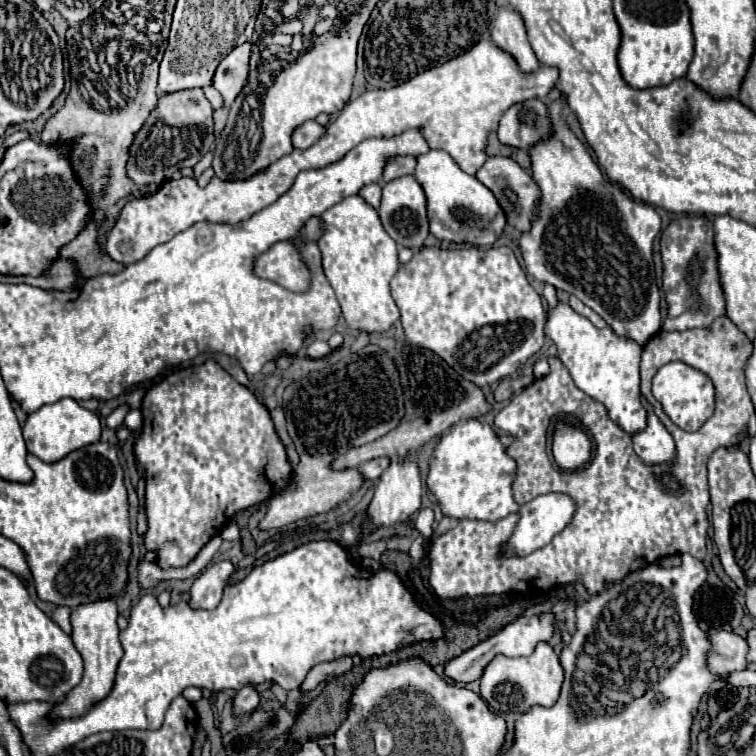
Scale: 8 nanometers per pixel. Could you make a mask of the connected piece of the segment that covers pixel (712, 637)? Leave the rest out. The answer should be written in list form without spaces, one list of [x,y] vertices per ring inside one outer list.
[[[714,630],[708,634],[708,640],[712,642],[710,652],[706,654],[710,672],[714,672],[716,676],[724,676],[746,668],[748,644],[742,636],[728,630]]]

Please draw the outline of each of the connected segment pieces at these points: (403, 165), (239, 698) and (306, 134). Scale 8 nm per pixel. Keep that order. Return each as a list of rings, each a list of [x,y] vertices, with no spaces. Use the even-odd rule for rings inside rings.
[[[392,156],[392,158],[388,158],[388,162],[384,166],[382,180],[390,182],[398,176],[414,174],[414,166],[416,166],[416,156]]]
[[[244,686],[236,696],[234,696],[234,716],[240,718],[240,716],[248,716],[256,710],[258,706],[258,692],[254,690],[254,686]]]
[[[308,120],[308,122],[304,122],[302,126],[298,126],[298,128],[294,130],[294,134],[292,134],[292,144],[294,144],[294,148],[304,150],[304,148],[314,146],[324,134],[326,134],[326,126],[318,124],[316,120]]]

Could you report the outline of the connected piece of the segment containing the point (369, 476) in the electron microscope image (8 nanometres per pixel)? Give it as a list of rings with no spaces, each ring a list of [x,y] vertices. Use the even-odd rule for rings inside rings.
[[[374,458],[374,460],[366,462],[366,464],[362,464],[362,466],[360,466],[360,472],[364,474],[366,480],[376,480],[376,478],[380,478],[382,472],[390,466],[390,462],[392,462],[390,458]]]

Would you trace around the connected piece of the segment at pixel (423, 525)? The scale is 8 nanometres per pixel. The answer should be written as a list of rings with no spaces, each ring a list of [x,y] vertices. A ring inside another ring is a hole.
[[[422,508],[418,512],[418,518],[416,518],[416,528],[424,534],[424,536],[430,536],[432,534],[432,524],[434,524],[434,512],[430,508]]]

